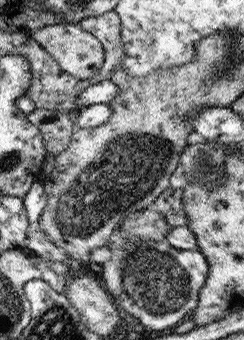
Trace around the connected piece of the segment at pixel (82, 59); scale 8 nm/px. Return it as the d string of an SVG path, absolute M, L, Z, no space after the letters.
M47 25L36 31L31 31L30 36L39 42L39 45L72 77L81 80L96 77L101 72L102 65L105 63L104 47L101 45L101 42L99 42L94 34L83 30L78 25Z

